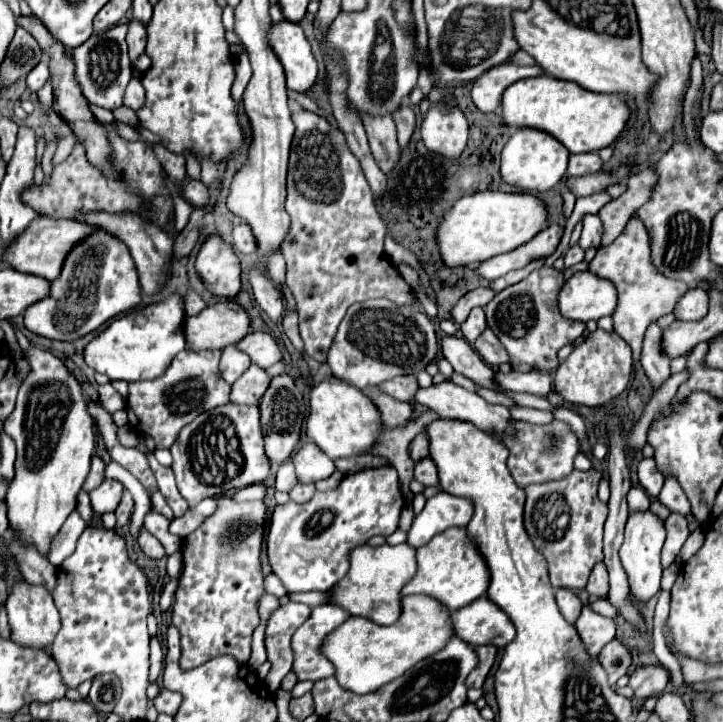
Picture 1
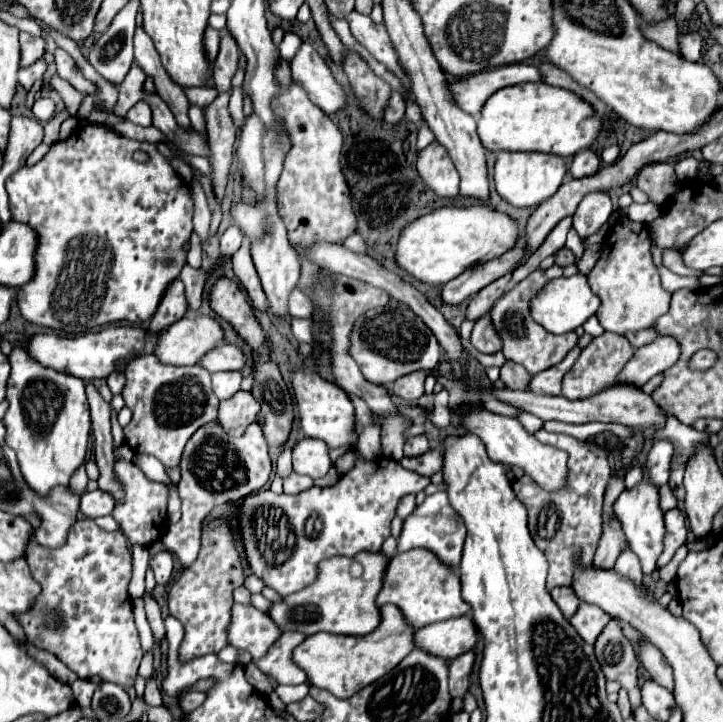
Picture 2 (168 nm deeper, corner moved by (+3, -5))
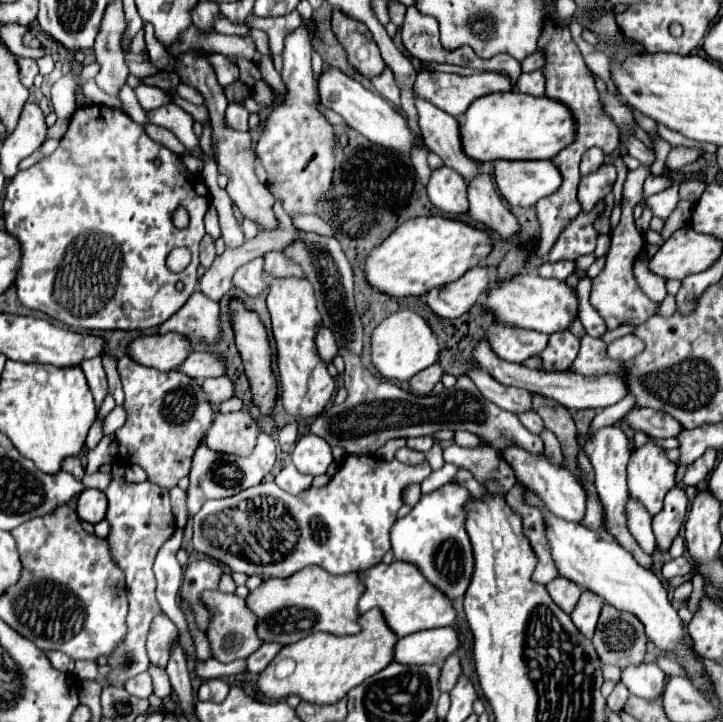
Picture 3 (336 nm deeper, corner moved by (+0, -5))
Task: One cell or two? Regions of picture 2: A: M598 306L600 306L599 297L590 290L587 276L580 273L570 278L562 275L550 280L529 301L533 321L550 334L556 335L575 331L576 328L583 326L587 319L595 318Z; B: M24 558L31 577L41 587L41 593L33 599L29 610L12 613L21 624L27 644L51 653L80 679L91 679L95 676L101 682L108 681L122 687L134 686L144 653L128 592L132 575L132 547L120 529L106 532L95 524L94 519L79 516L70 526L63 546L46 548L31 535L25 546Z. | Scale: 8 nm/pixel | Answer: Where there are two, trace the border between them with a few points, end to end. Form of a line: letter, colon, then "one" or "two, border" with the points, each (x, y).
A: one
B: one

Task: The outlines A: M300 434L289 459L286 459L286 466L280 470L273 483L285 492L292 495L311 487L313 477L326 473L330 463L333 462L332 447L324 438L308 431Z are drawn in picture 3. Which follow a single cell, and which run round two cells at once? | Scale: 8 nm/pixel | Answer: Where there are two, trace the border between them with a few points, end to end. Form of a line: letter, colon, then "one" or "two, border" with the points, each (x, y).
A: two, border (289, 458), (298, 470), (308, 473), (312, 477)

